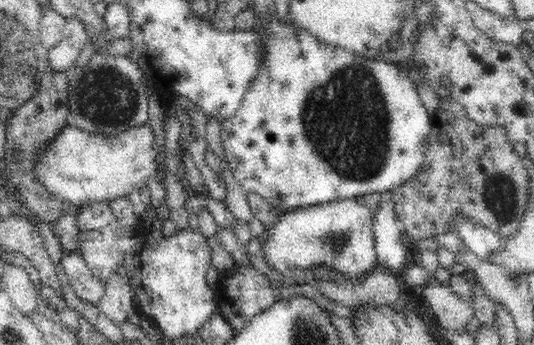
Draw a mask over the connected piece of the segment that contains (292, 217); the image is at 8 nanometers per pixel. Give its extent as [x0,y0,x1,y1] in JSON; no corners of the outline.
[261,197,378,275]

